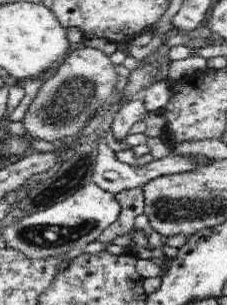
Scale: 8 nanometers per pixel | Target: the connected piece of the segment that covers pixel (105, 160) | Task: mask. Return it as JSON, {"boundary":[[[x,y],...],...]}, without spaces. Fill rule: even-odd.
{"boundary":[[[104,136],[98,140],[98,156],[93,170],[93,183],[113,195],[121,190],[143,186],[152,178],[168,174],[178,174],[196,169],[190,157],[170,155],[139,165],[130,165],[116,159],[114,151],[106,145]]]}

